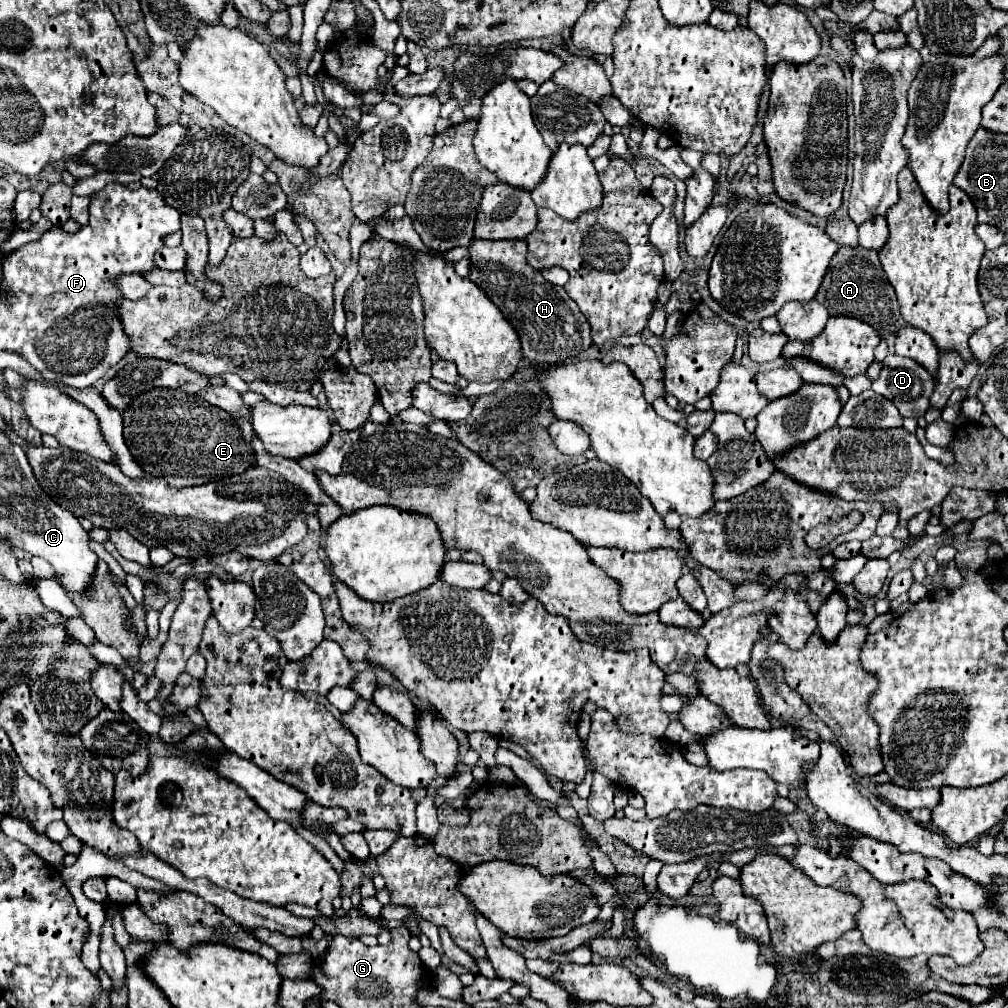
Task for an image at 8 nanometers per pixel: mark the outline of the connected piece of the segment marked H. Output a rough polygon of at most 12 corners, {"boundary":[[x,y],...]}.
{"boundary":[[473,239],[469,279],[517,331],[531,363],[591,347],[563,287],[521,239]]}

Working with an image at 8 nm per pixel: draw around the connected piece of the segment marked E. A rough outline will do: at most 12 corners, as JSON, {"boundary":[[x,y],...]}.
{"boundary":[[169,389],[125,409],[147,475],[175,489],[255,465],[233,417]]}

